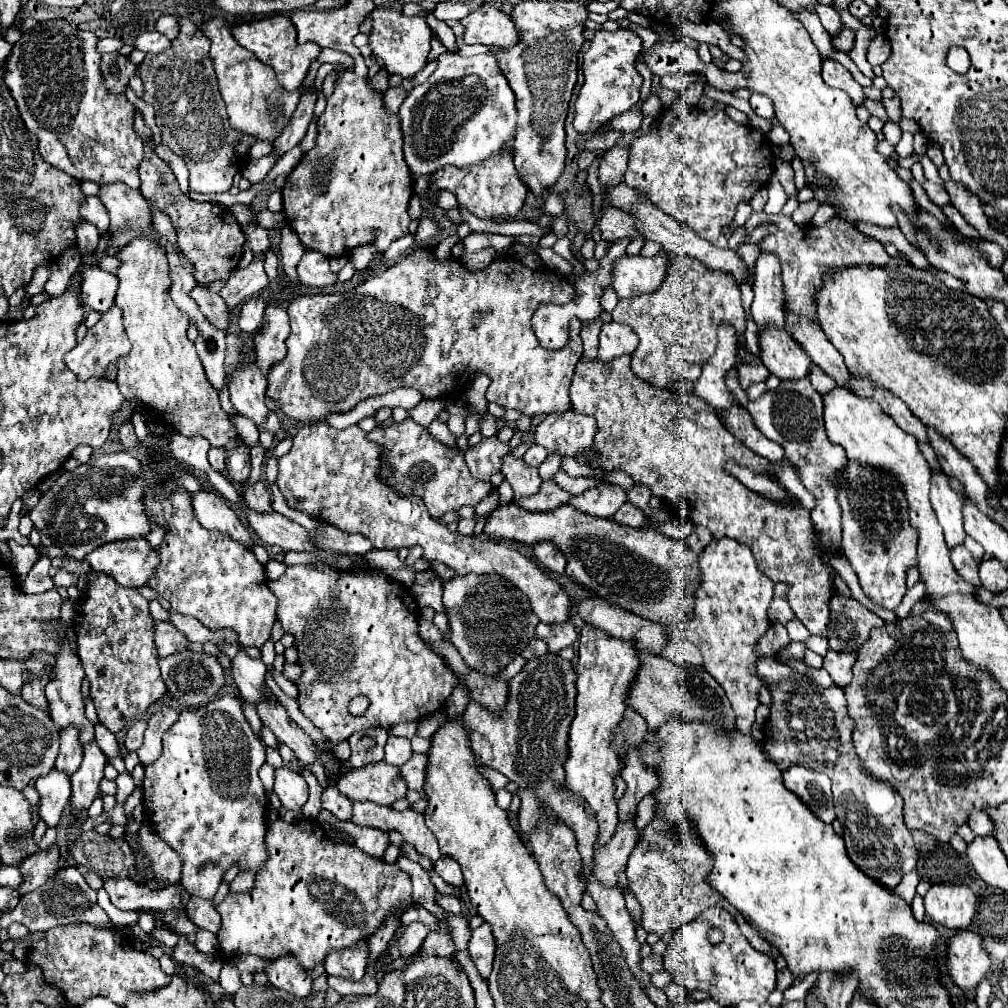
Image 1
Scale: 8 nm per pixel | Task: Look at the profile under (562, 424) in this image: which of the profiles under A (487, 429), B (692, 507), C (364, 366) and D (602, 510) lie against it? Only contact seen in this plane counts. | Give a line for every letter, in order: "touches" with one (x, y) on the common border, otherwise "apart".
A: apart
B: touches (594, 434)
C: touches (559, 412)
D: apart

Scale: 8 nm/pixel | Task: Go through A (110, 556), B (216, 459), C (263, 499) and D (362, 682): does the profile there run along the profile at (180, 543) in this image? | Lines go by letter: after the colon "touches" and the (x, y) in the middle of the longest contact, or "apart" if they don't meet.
A: touches (155, 566)
B: apart
C: apart
D: touches (275, 599)

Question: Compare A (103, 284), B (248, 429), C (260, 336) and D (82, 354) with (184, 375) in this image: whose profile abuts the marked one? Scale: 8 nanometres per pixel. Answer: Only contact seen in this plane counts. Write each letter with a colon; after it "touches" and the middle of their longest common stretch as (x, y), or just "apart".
A: touches (115, 289)
B: touches (234, 423)
C: apart
D: touches (123, 334)

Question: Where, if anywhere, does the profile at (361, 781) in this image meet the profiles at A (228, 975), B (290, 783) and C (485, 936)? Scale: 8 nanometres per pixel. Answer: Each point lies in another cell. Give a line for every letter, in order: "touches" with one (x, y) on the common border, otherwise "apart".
A: apart
B: apart
C: apart

